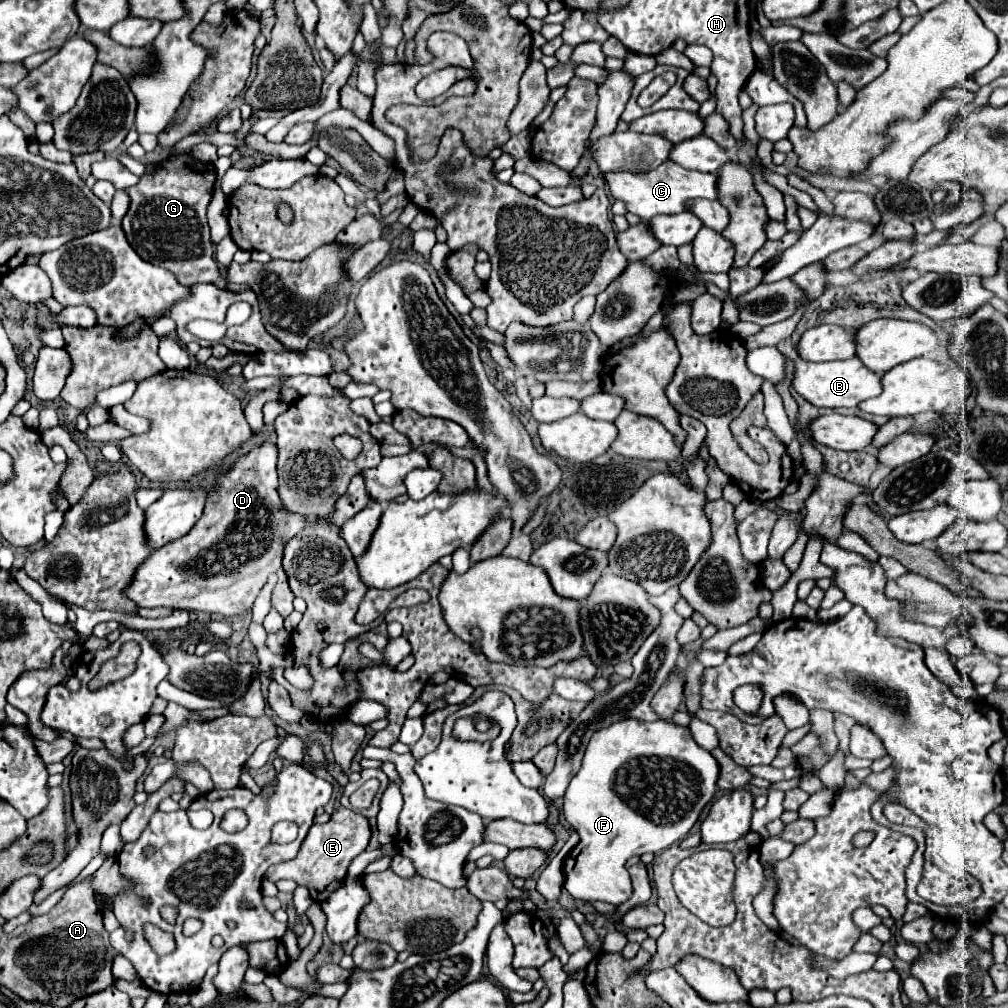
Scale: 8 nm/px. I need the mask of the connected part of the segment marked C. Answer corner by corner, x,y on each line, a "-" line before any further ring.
671,161
661,163
657,169
649,173
629,173
629,171
617,171
617,173
601,173
603,183
609,187
615,201
623,201
629,213
639,215
641,219
651,219
655,215
673,215
685,211
685,201
695,197
707,197
717,199
717,177
713,173
701,173
701,171
687,171

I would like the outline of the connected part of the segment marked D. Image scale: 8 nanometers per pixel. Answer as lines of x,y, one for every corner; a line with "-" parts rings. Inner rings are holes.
263,443
259,447
253,447
245,457
241,457
239,463
233,465
233,469
225,475
217,475
217,491
209,497
207,507
203,511
203,517
195,523
195,527
181,539
161,547
159,551
153,551
135,571
131,583
125,587
125,597
137,603
139,607
179,607
179,609
193,609
193,611
207,611
207,613
219,613
219,615
239,615
253,607
253,601
261,587
267,583
269,575
277,575
277,587
273,591
273,607
287,617
293,611
293,593
289,589
289,581
283,569
283,549
289,539
297,537
307,527
307,521
311,525
335,525
341,527
349,517
359,513
363,507
371,505
373,501
367,499
367,491
363,487
363,479
355,475
345,491
335,503
335,511
327,517
303,517
299,513
291,513
283,507
283,501
277,491
277,447
273,443

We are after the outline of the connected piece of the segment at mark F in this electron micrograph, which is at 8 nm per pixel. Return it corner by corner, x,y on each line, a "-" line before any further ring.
623,719
593,733
581,771
573,777
564,795
563,814
567,825
579,833
579,845
563,863
565,889
583,901
607,901
621,905
631,897
631,879
625,861
633,855
657,853
683,841
697,821
701,809
717,791
719,765
713,755
701,749
687,727
671,721
639,721

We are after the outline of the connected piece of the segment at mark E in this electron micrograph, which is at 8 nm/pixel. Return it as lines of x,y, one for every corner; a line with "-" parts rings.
339,807
331,813
331,819
327,823
313,824
311,831
307,833
307,839
303,841
299,855
291,863
271,865
267,869
267,879
273,883
277,883
279,879
293,879
297,885
305,885
309,889
313,901
321,903
335,889
341,887
351,859
365,851
369,837
371,837
371,827
369,827
367,817
351,809

